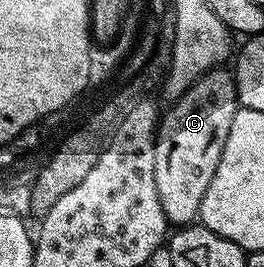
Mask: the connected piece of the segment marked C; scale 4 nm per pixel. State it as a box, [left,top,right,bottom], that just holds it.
[153,68,241,228]

